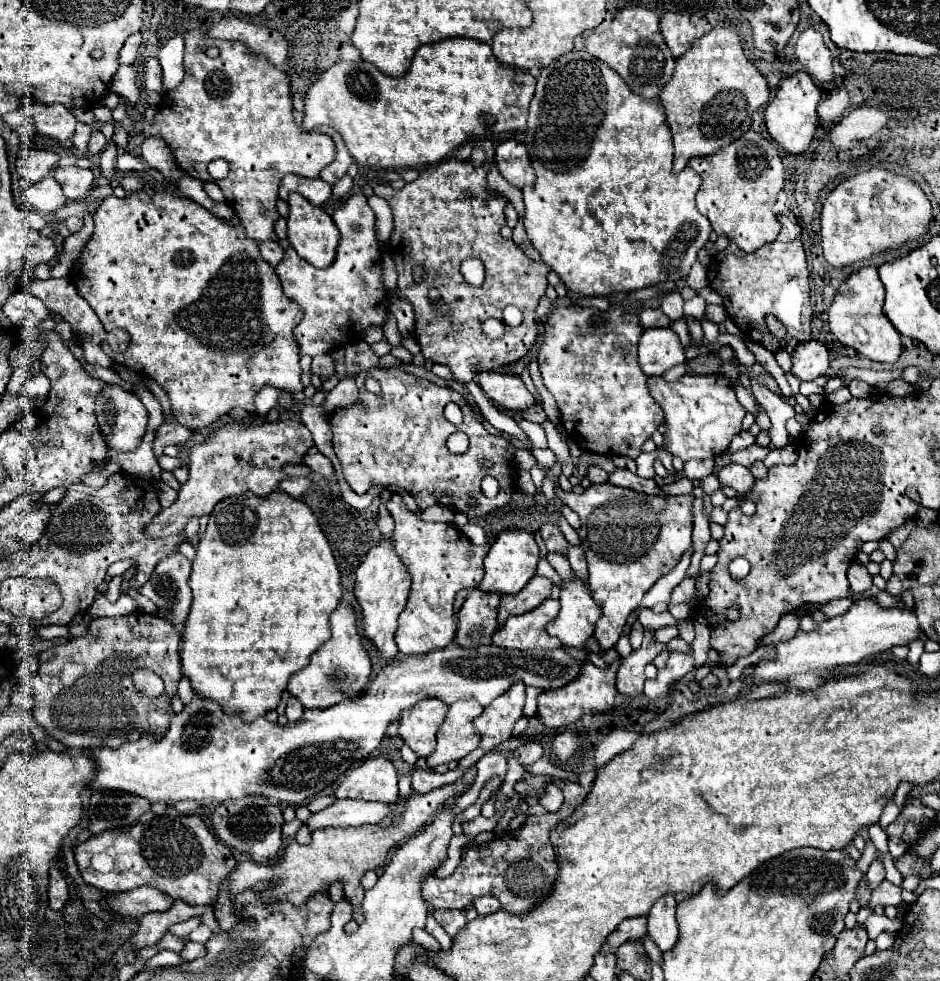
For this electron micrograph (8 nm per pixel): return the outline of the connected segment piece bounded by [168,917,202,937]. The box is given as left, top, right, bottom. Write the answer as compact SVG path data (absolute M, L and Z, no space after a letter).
M192 917L192 919L188 919L188 921L182 921L182 923L172 925L172 927L168 929L168 933L176 935L176 937L188 937L200 923L202 923L200 917Z

